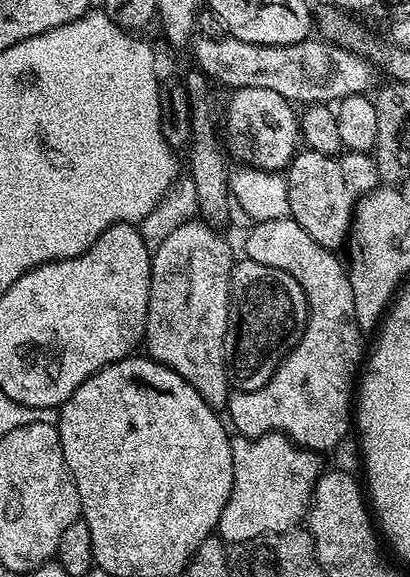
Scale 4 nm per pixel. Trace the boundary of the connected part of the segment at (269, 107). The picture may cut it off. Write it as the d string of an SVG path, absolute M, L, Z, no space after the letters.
M239 88L230 95L227 133L234 155L242 164L259 170L284 170L294 159L301 137L298 114L292 102L279 93L261 88Z

